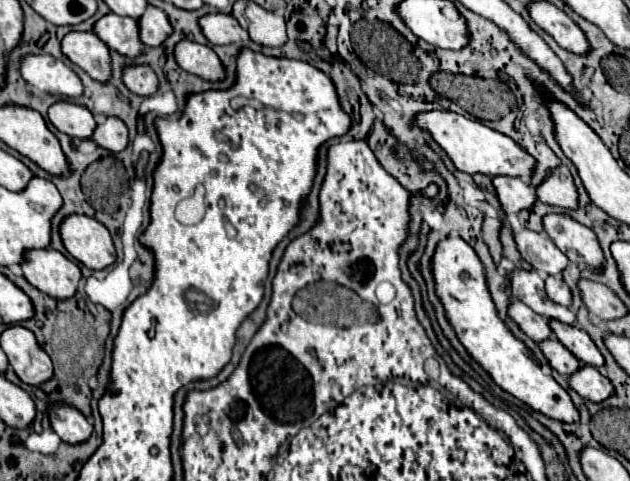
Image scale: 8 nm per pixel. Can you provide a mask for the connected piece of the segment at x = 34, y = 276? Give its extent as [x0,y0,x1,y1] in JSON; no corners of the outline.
[22,248,82,300]

